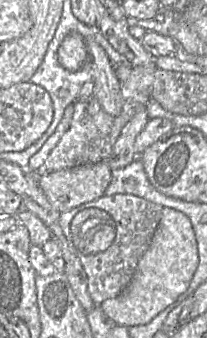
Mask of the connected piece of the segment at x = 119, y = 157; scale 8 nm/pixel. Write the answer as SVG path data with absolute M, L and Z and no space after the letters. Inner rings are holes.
M143 108L123 126L106 161L110 169L123 168L133 161L135 139L144 129L148 120L146 108Z

